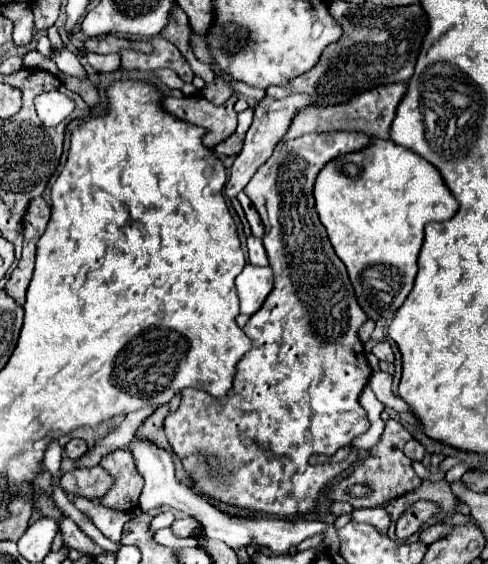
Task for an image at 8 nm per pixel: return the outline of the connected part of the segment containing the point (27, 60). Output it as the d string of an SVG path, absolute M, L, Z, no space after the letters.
M37 50L29 51L23 58L25 68L43 68L55 76L59 76L59 68L51 59L45 59Z

